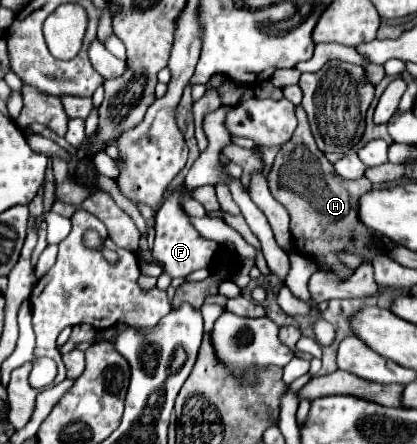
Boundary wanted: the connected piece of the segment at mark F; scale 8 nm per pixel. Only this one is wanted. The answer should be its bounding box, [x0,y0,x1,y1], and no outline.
[153,184,219,278]

